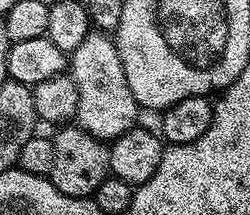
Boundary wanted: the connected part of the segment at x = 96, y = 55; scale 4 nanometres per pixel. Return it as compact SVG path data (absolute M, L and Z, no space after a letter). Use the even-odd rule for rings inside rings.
M99 30L89 32L82 46L70 54L70 75L74 78L74 86L78 86L75 118L78 127L105 142L114 141L137 127L138 105L134 94L130 94L130 82L126 82L126 70L122 70L122 58L111 35Z

